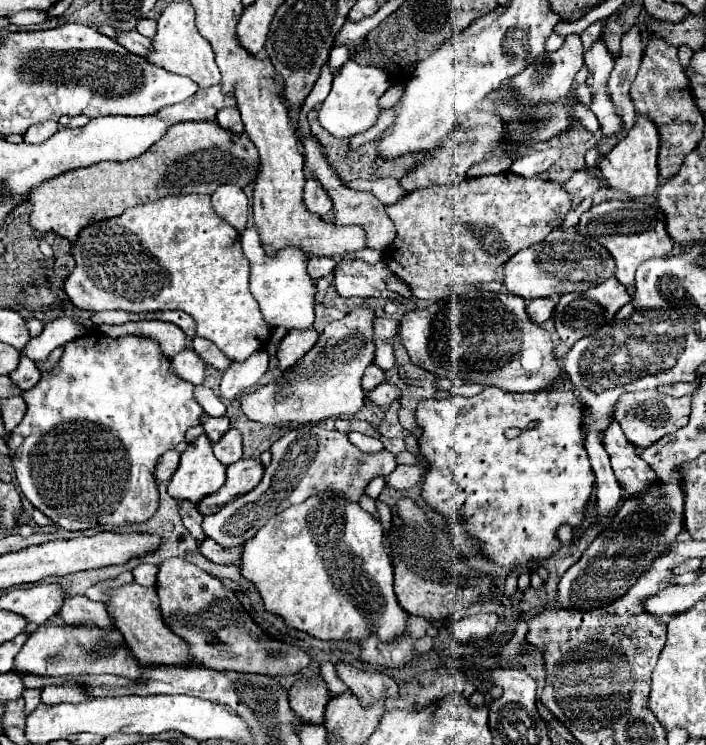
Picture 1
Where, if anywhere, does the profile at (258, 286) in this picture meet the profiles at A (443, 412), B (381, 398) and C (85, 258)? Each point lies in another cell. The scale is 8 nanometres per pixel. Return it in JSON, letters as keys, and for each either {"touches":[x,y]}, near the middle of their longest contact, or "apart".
{"A":"apart","B":"apart","C":{"touches":[249,270]}}

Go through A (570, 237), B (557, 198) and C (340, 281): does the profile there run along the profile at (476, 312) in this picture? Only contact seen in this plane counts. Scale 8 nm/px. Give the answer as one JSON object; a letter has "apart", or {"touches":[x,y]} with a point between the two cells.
{"A":{"touches":[516,296]},"B":{"touches":[458,293]},"C":"apart"}

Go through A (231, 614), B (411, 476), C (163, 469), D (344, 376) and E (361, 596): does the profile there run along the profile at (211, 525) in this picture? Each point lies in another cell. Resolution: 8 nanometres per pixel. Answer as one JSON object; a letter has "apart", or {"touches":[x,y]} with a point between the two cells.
{"A":"apart","B":{"touches":[391,471]},"C":"apart","D":{"touches":[305,425]},"E":{"touches":[298,504]}}

